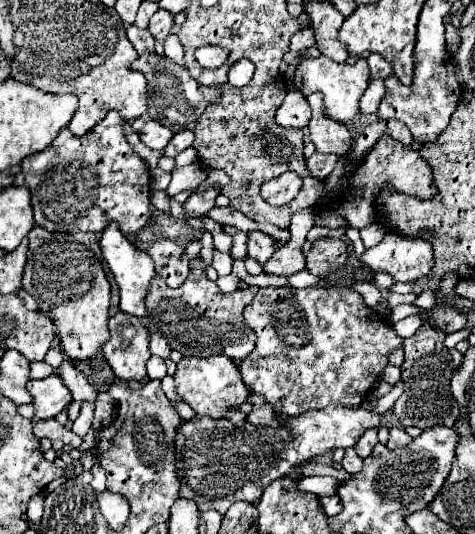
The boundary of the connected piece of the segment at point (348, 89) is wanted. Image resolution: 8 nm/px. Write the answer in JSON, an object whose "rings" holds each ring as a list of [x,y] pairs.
{"rings":[[[324,55],[314,57],[314,59],[304,59],[298,65],[296,75],[294,75],[294,87],[298,91],[302,91],[304,95],[320,91],[324,95],[326,115],[336,119],[336,121],[342,121],[342,123],[346,123],[358,115],[358,111],[360,111],[358,103],[360,103],[360,97],[364,95],[368,83],[370,83],[370,69],[368,69],[366,59],[362,59],[362,57],[354,65],[336,63]]]}

